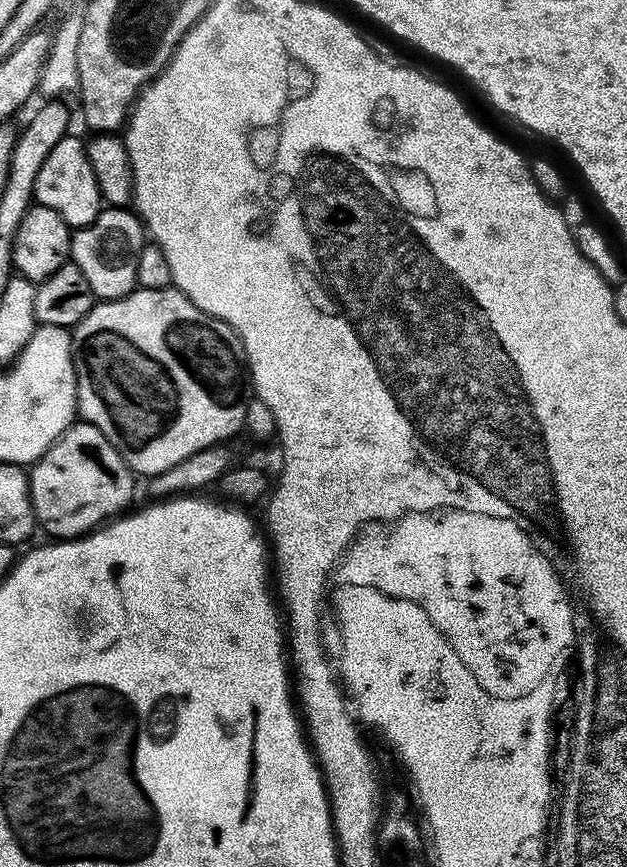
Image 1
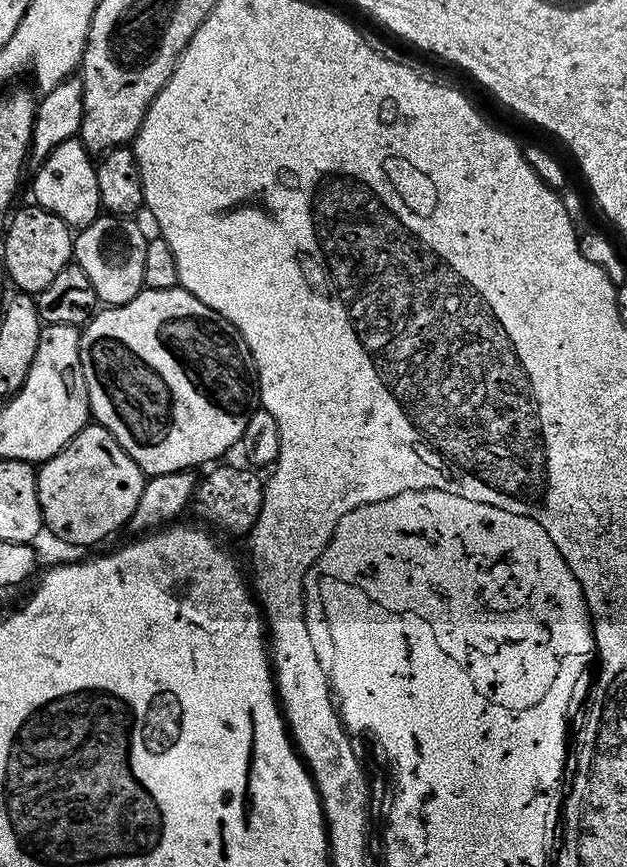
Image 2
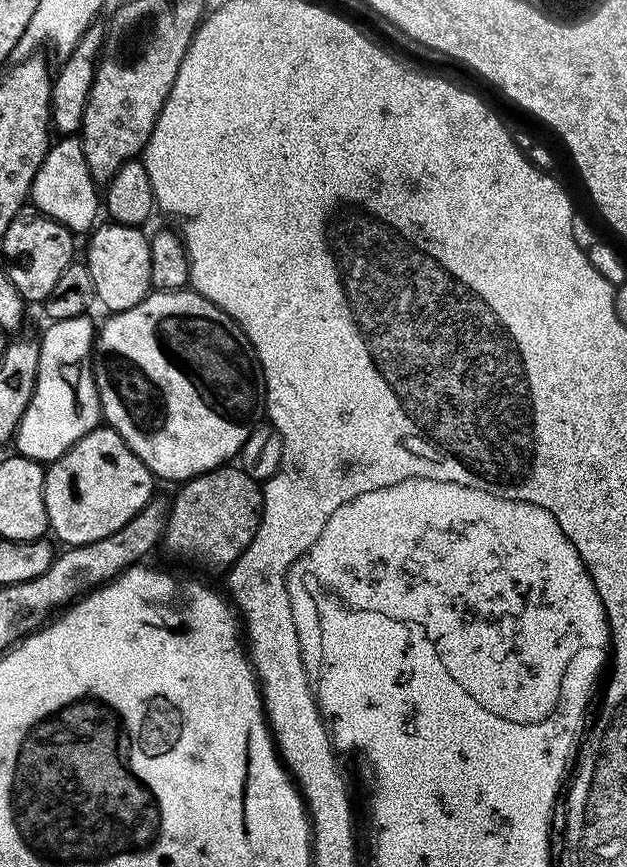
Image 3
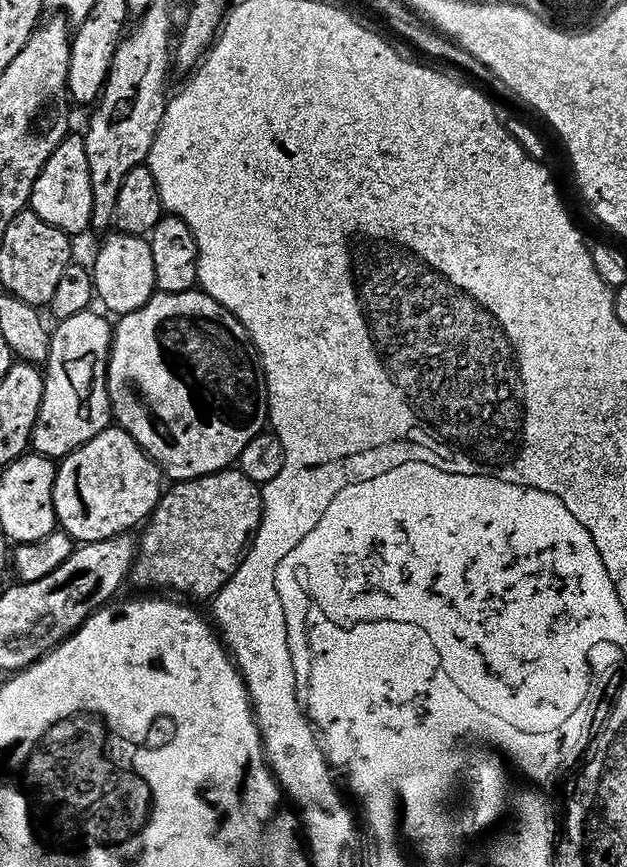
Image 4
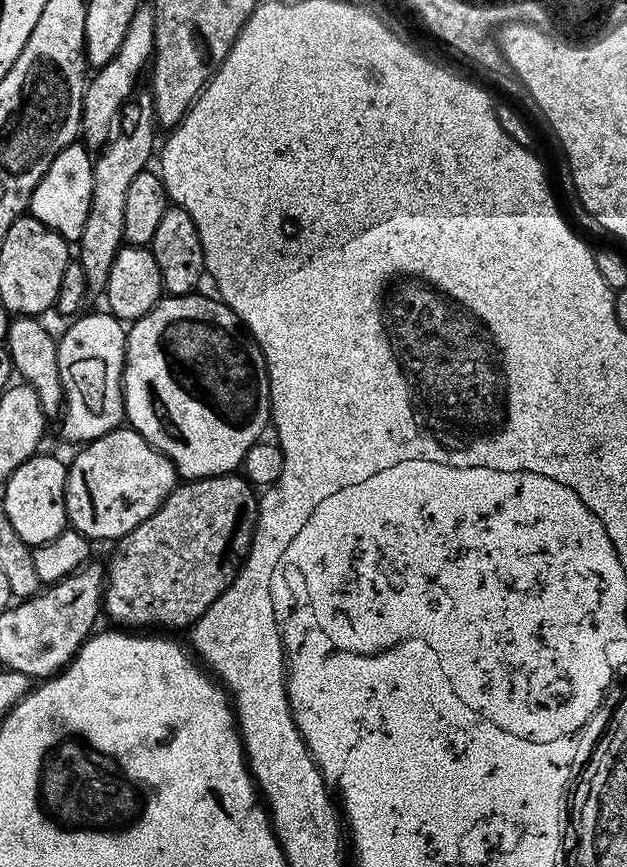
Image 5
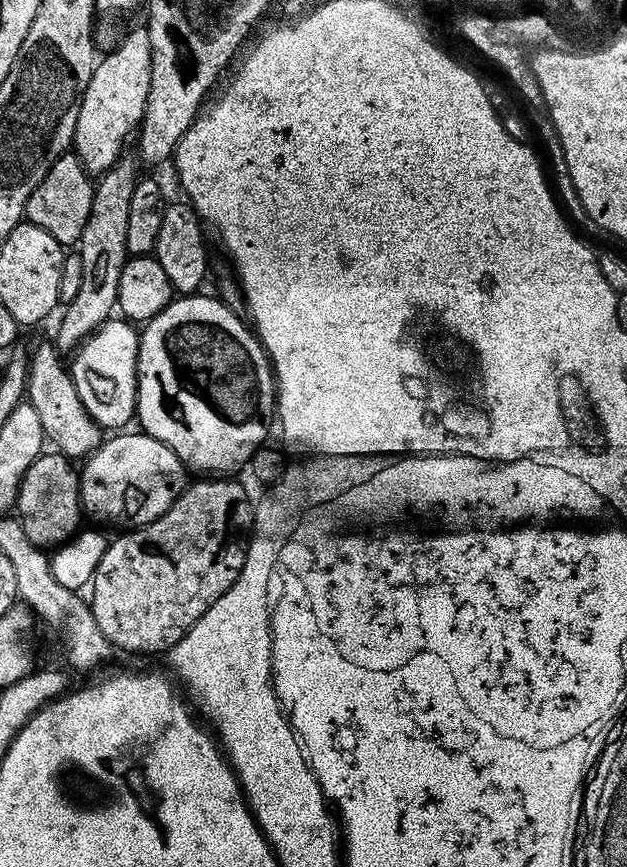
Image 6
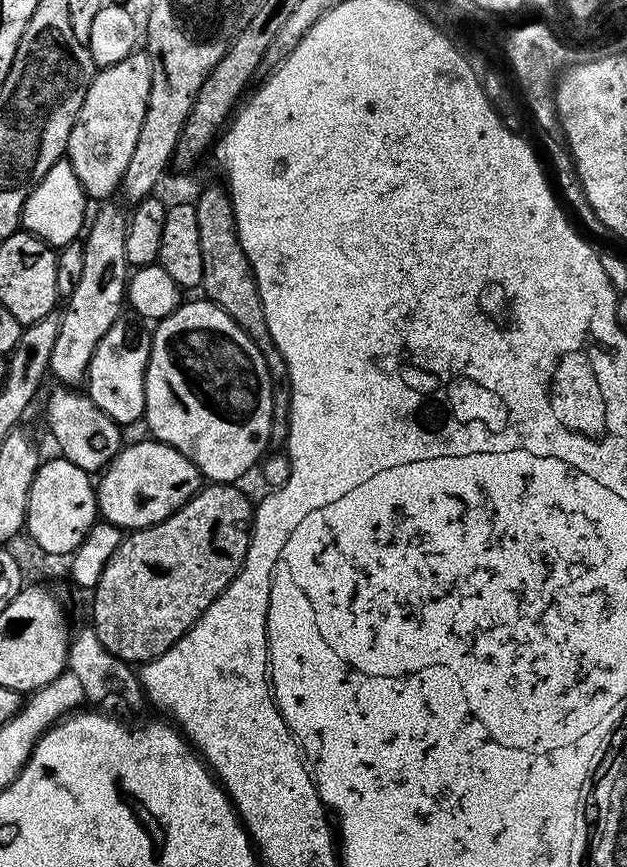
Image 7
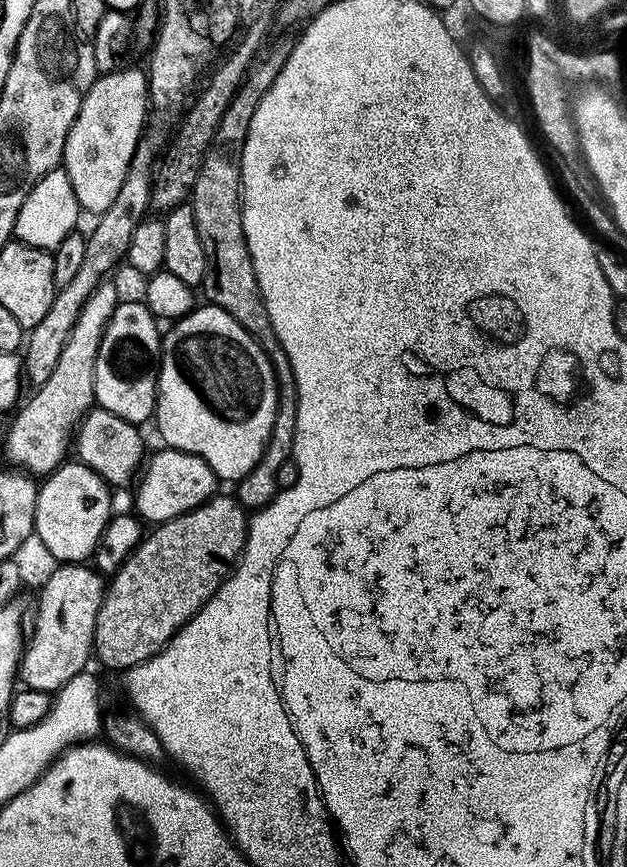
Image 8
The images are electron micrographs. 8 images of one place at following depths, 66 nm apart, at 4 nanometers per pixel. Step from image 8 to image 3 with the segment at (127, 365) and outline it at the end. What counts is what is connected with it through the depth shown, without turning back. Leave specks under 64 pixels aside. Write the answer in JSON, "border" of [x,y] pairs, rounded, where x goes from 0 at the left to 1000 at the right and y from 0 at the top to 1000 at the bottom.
{"border":[[[140,364],[85,369],[75,376],[70,388],[62,389],[64,412],[61,413],[61,436],[48,468],[32,488],[32,495],[22,504],[24,520],[51,531],[81,533],[94,526],[105,525],[132,503],[161,493],[159,456],[153,449],[150,428],[150,398],[153,396],[155,375],[145,374]]]}

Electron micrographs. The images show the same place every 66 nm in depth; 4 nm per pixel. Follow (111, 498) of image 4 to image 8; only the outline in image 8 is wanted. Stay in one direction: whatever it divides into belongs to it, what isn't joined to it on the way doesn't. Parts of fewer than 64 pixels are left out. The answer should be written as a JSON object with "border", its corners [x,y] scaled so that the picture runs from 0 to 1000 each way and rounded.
{"border":[[[263,516],[262,521],[249,521],[234,527],[233,534],[226,540],[226,548],[222,550],[217,563],[217,586],[225,601],[234,602],[238,606],[262,604],[271,597],[284,597],[290,593],[297,593],[303,588],[309,588],[316,584],[322,584],[329,578],[337,577],[346,571],[348,551],[341,547],[341,542],[335,542],[335,537],[321,528],[301,521],[287,521],[282,517]]]}

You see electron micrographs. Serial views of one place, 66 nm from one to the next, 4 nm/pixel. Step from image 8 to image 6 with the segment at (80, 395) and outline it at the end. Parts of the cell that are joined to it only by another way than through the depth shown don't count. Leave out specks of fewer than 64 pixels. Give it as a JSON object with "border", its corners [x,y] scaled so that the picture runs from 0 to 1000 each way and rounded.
{"border":[[[195,179],[179,194],[169,195],[152,209],[147,218],[144,251],[137,251],[137,261],[124,278],[131,298],[131,330],[118,348],[100,356],[102,366],[86,389],[86,396],[97,407],[108,408],[126,401],[187,359],[188,321],[195,318],[198,303],[207,298],[201,288],[201,250],[207,248],[207,227],[214,224],[220,206],[220,185],[215,179],[211,180]]]}

